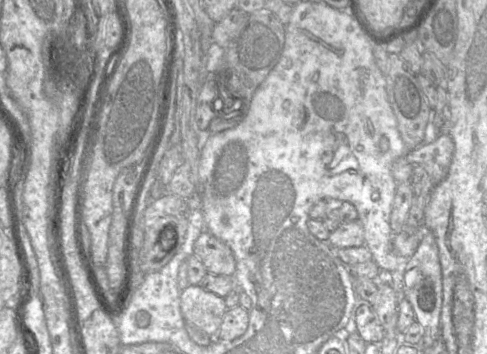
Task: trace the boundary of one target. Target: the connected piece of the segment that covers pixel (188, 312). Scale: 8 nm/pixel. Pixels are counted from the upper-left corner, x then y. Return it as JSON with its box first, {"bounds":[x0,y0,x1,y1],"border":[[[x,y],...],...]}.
{"bounds":[180,285,227,338],"border":[[[189,285],[181,290],[180,309],[187,324],[217,338],[227,306],[220,297],[199,285]]]}

